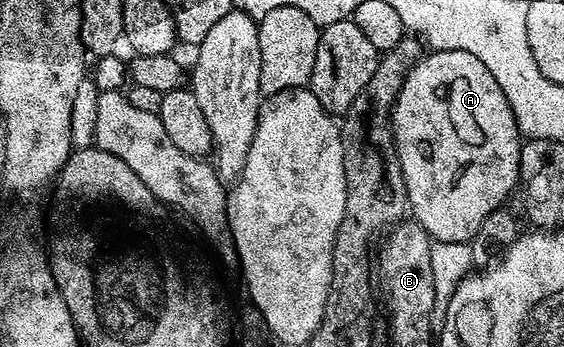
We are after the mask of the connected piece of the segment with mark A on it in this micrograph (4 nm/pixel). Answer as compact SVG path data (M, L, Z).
M435 51L425 54L410 69L410 73L404 78L404 84L392 113L392 135L396 139L396 152L402 161L402 173L408 190L408 205L410 215L420 228L435 242L468 243L473 240L487 217L496 210L503 208L511 197L512 190L517 190L520 183L520 148L522 136L518 125L514 121L514 113L510 109L510 101L506 101L506 93L498 89L498 81L494 81L494 75L490 73L474 53L453 53L451 51Z

